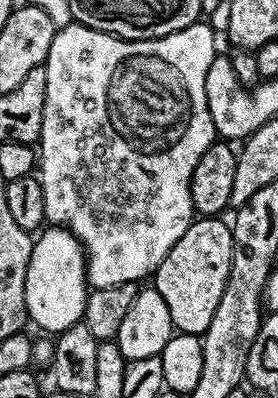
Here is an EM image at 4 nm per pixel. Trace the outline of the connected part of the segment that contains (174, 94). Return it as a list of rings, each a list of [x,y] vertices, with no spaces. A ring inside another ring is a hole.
[[[198,20],[173,34],[137,42],[115,38],[112,34],[73,24],[59,27],[54,36],[54,44],[50,44],[48,61],[43,65],[46,72],[46,96],[38,143],[38,177],[42,184],[44,217],[53,227],[69,230],[80,241],[86,255],[86,273],[91,289],[114,288],[127,282],[143,283],[142,280],[147,274],[148,277],[155,275],[170,248],[178,244],[182,232],[186,232],[186,228],[194,221],[190,196],[194,164],[202,160],[202,152],[206,152],[206,148],[210,148],[210,144],[218,138],[210,120],[210,108],[206,104],[206,72],[210,72],[210,64],[218,57],[218,50],[216,38],[204,22],[207,21]]]

